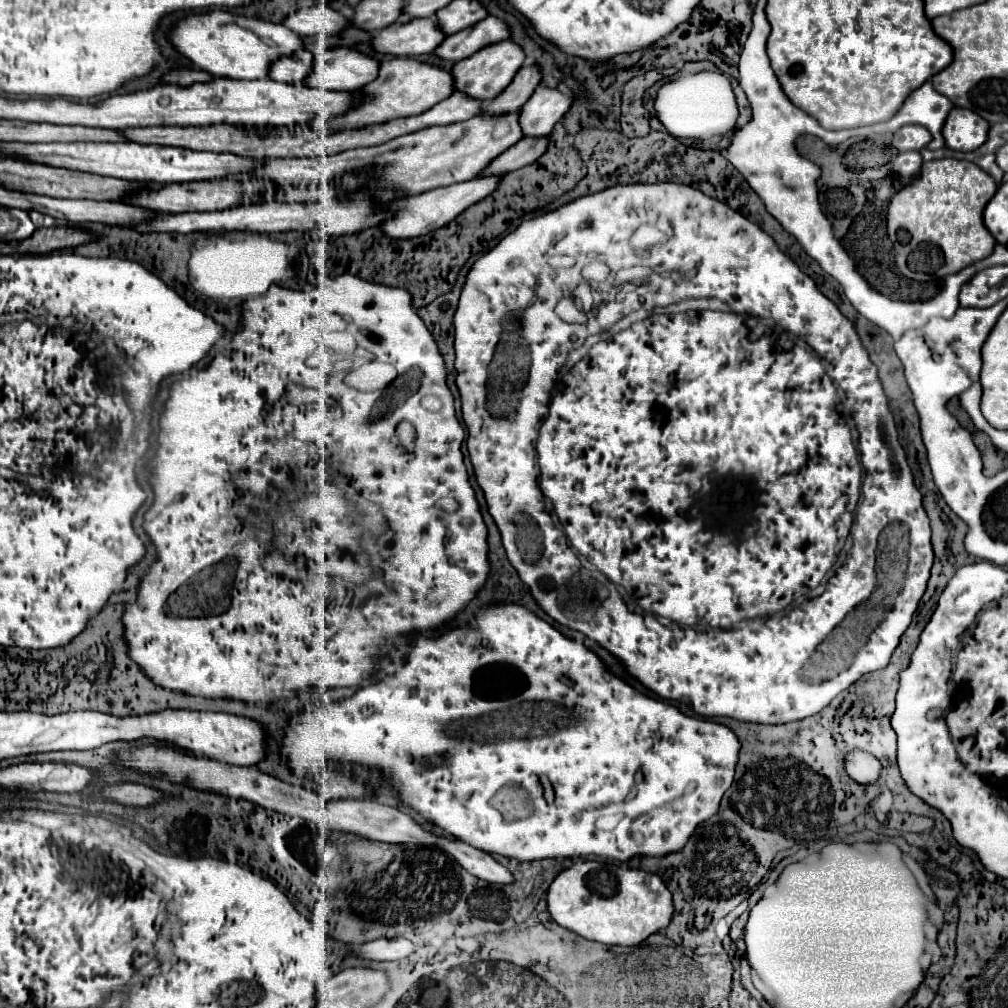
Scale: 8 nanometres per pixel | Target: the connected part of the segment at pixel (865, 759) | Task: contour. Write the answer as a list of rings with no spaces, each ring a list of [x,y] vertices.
[[[850,751],[844,757],[844,769],[848,777],[852,777],[860,785],[876,783],[880,775],[880,761],[874,755],[866,755],[868,751]]]

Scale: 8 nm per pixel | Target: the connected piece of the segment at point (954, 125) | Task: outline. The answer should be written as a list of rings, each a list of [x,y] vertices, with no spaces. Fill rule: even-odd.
[[[954,107],[942,127],[946,145],[952,151],[974,151],[988,137],[990,123],[970,109]]]

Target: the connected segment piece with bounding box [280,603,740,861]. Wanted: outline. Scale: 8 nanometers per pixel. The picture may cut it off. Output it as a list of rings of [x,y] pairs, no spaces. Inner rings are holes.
[[[506,603],[506,605],[494,605],[494,607],[486,607],[486,609],[482,609],[482,611],[480,611],[480,613],[478,613],[478,615],[476,615],[476,625],[478,625],[478,627],[476,627],[476,631],[478,631],[478,633],[472,633],[472,643],[474,643],[474,645],[458,645],[458,639],[454,639],[454,663],[452,663],[452,655],[450,655],[450,661],[448,661],[448,657],[446,657],[446,655],[448,655],[448,651],[450,651],[450,653],[452,653],[452,645],[450,645],[450,649],[448,649],[448,641],[444,641],[444,661],[442,661],[442,663],[440,663],[440,661],[438,661],[438,663],[436,663],[436,661],[430,661],[430,663],[426,663],[426,657],[424,657],[424,649],[426,649],[426,647],[424,647],[424,643],[422,643],[422,641],[420,641],[420,643],[418,643],[418,641],[414,641],[414,645],[412,645],[412,651],[410,651],[410,659],[408,659],[408,661],[406,661],[406,665],[402,665],[402,667],[398,667],[398,671],[396,671],[396,673],[394,673],[394,675],[390,675],[390,679],[386,679],[386,681],[384,681],[384,683],[378,683],[378,685],[374,685],[374,689],[372,689],[372,691],[366,691],[366,694],[363,694],[363,693],[362,693],[362,691],[361,691],[361,688],[360,688],[360,689],[358,689],[358,690],[357,690],[357,691],[356,691],[356,692],[355,692],[355,693],[354,693],[354,695],[352,695],[352,697],[350,697],[350,699],[343,699],[343,700],[341,700],[341,701],[336,701],[336,702],[334,702],[334,705],[332,705],[332,701],[314,701],[314,703],[312,703],[312,709],[306,709],[306,711],[302,711],[302,713],[300,713],[300,715],[296,715],[296,717],[294,717],[294,725],[290,725],[290,727],[288,727],[288,729],[286,729],[286,731],[284,731],[284,733],[286,733],[286,735],[284,735],[284,741],[282,741],[282,749],[280,749],[280,751],[282,751],[282,755],[284,755],[284,759],[286,759],[286,763],[288,763],[288,767],[290,767],[290,769],[292,769],[292,771],[294,771],[294,773],[296,773],[296,775],[300,775],[300,777],[310,777],[310,779],[314,779],[314,781],[318,781],[318,779],[320,779],[320,775],[322,775],[322,769],[324,769],[324,759],[336,759],[336,761],[350,761],[350,763],[360,763],[360,765],[366,765],[366,767],[374,767],[374,769],[380,769],[380,771],[386,771],[386,775],[388,775],[388,777],[390,777],[390,783],[392,783],[392,785],[394,785],[394,787],[396,787],[396,789],[398,789],[398,797],[400,797],[400,801],[404,801],[404,803],[406,803],[406,805],[410,805],[410,807],[412,807],[412,809],[418,809],[418,811],[420,811],[420,813],[422,813],[422,815],[424,815],[424,817],[426,817],[426,819],[428,819],[428,821],[432,821],[432,823],[434,823],[434,825],[438,825],[438,827],[442,827],[442,829],[444,829],[444,831],[448,831],[448,833],[450,833],[450,835],[454,835],[454,837],[456,837],[456,839],[460,839],[460,841],[464,841],[464,843],[468,843],[468,845],[472,845],[472,847],[478,847],[478,849],[482,849],[482,851],[488,851],[488,853],[498,853],[498,855],[504,855],[504,857],[514,857],[514,859],[518,859],[518,861],[536,861],[536,859],[548,859],[548,857],[580,857],[580,855],[596,855],[596,857],[608,857],[608,859],[616,859],[616,861],[628,861],[628,859],[630,859],[630,857],[634,857],[634,855],[658,855],[658,857],[660,857],[660,855],[666,855],[666,853],[672,853],[672,851],[678,851],[678,849],[682,849],[682,847],[684,847],[684,843],[686,843],[686,841],[688,841],[688,837],[690,837],[690,835],[692,835],[692,833],[694,833],[694,831],[695,831],[695,830],[696,830],[696,827],[697,827],[697,826],[698,826],[698,825],[700,825],[700,824],[702,824],[702,823],[703,823],[703,822],[704,822],[704,821],[706,821],[706,819],[710,819],[710,817],[712,817],[712,815],[714,815],[714,813],[716,813],[716,811],[718,811],[718,805],[720,805],[720,799],[722,799],[722,795],[724,795],[724,793],[726,793],[726,789],[730,789],[730,785],[732,785],[732,781],[734,781],[734,767],[736,767],[736,761],[738,761],[738,751],[740,751],[740,741],[738,741],[738,739],[736,739],[736,735],[734,735],[734,733],[732,733],[732,729],[728,729],[728,727],[726,727],[726,725],[720,725],[720,723],[712,723],[712,721],[704,721],[704,719],[703,719],[703,718],[700,718],[700,717],[699,717],[699,718],[696,718],[696,717],[692,717],[692,716],[687,716],[687,715],[684,715],[684,714],[683,714],[683,713],[680,713],[680,711],[678,711],[678,709],[676,709],[676,707],[674,707],[674,705],[670,705],[670,703],[662,703],[662,701],[658,701],[658,699],[648,699],[648,697],[646,697],[646,695],[642,695],[642,693],[638,693],[638,691],[636,691],[636,689],[632,689],[632,687],[630,687],[630,685],[628,685],[628,683],[624,683],[624,681],[622,681],[622,679],[618,679],[618,677],[616,677],[616,675],[612,675],[612,673],[610,673],[610,671],[606,671],[606,667],[604,667],[604,665],[602,665],[602,661],[600,661],[600,659],[598,659],[598,657],[596,657],[596,655],[594,655],[594,653],[592,653],[592,651],[588,651],[588,649],[586,649],[586,647],[584,647],[584,645],[580,645],[580,643],[576,643],[576,641],[572,641],[572,639],[568,639],[568,637],[564,637],[564,635],[562,635],[562,633],[560,633],[560,631],[556,631],[556,629],[554,629],[554,627],[552,627],[552,625],[548,625],[548,623],[546,623],[546,621],[542,621],[542,619],[540,619],[540,617],[536,617],[536,615],[534,615],[534,613],[530,613],[530,611],[528,611],[528,609],[526,609],[526,607],[522,607],[522,605],[512,605],[512,603]],[[540,773],[542,773],[542,775],[546,775],[546,777],[548,777],[548,781],[550,781],[550,785],[552,785],[552,789],[554,789],[554,803],[552,803],[552,805],[550,805],[550,803],[548,803],[548,801],[546,801],[546,799],[544,799],[544,787],[542,787],[542,783],[540,783]],[[664,783],[670,783],[670,785],[672,785],[672,783],[674,783],[674,787],[672,787],[672,791],[666,791],[666,787],[664,787]],[[504,787],[522,787],[522,789],[524,789],[524,791],[528,791],[528,795],[530,795],[530,803],[532,803],[532,815],[528,815],[528,817],[524,817],[524,819],[514,819],[514,821],[506,821],[506,819],[504,819],[504,817],[502,817],[502,815],[500,815],[500,811],[494,811],[494,805],[492,805],[492,803],[496,803],[496,795],[500,795],[500,791],[504,791]]]

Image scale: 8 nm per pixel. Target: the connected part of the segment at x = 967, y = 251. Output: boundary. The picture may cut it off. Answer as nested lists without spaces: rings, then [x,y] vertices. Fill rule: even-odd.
[[[926,161],[920,175],[898,191],[888,205],[886,229],[898,273],[914,281],[942,279],[988,257],[996,241],[982,223],[982,211],[996,189],[994,179],[970,161]],[[898,229],[906,233],[898,233]]]

